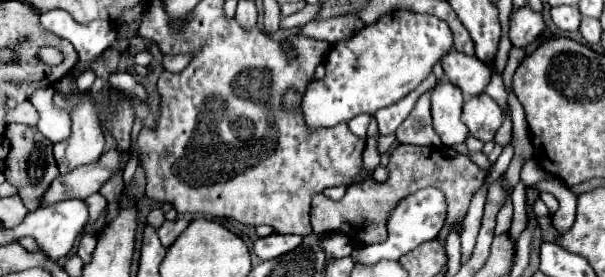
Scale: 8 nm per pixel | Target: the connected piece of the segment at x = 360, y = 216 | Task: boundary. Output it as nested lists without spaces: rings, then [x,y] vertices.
[[[401,144],[391,152],[389,160],[389,180],[383,184],[377,184],[375,180],[365,180],[361,184],[353,184],[347,188],[345,196],[341,200],[331,200],[325,194],[317,194],[313,198],[313,208],[311,208],[311,224],[315,232],[343,232],[351,240],[357,240],[357,244],[375,244],[383,242],[387,238],[387,220],[395,206],[405,200],[407,196],[415,194],[421,188],[435,186],[445,192],[447,204],[449,204],[449,214],[445,228],[437,238],[445,240],[447,232],[451,226],[461,228],[461,220],[469,208],[469,200],[473,192],[487,180],[489,172],[481,170],[475,162],[469,160],[469,156],[459,154],[455,160],[447,160],[437,148],[427,148],[427,146],[411,146],[411,144]]]

